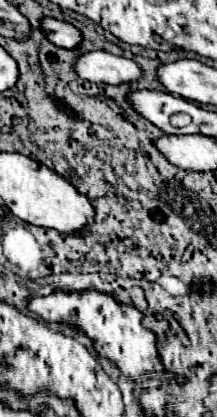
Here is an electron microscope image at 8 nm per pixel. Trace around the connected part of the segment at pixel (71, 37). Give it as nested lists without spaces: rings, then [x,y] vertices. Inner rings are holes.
[[[42,18],[40,28],[42,28],[44,36],[54,46],[60,46],[60,48],[76,48],[78,42],[82,40],[80,32],[68,22],[60,22],[60,20],[54,20],[54,18]]]

